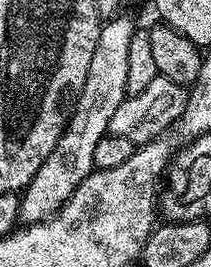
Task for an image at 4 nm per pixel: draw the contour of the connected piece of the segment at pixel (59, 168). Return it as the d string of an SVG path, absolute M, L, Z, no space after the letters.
M115 16L103 21L100 40L96 40L96 52L92 52L92 64L88 64L84 88L80 88L80 96L76 100L68 124L56 148L48 152L48 160L40 164L40 172L32 176L32 180L18 199L18 216L23 223L42 222L45 218L53 216L96 168L96 144L100 144L100 140L106 137L112 115L128 96L128 48L132 44L136 23L130 18L122 17Z

